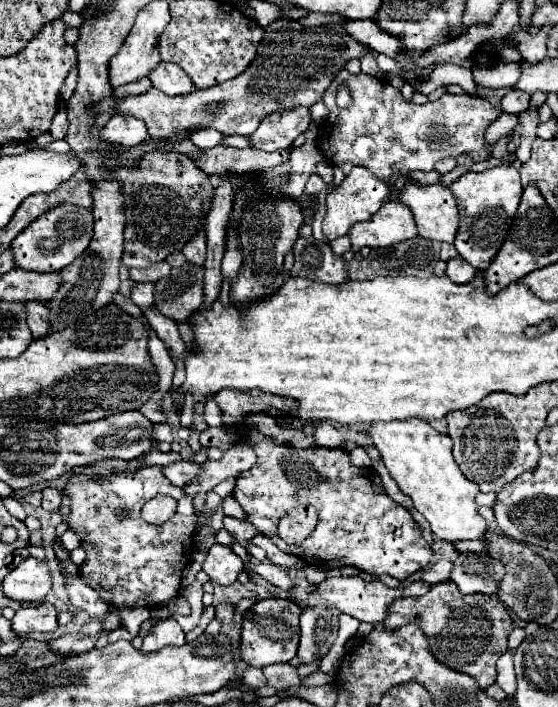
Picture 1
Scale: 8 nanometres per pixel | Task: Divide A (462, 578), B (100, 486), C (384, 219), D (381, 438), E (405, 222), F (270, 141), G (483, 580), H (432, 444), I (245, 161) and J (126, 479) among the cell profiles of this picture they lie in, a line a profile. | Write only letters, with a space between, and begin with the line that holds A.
A G
B J
C E
D H
F
I

